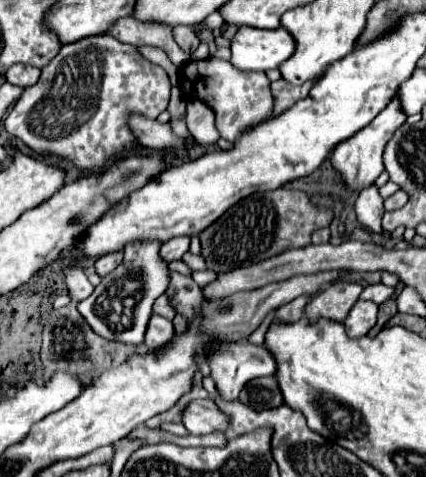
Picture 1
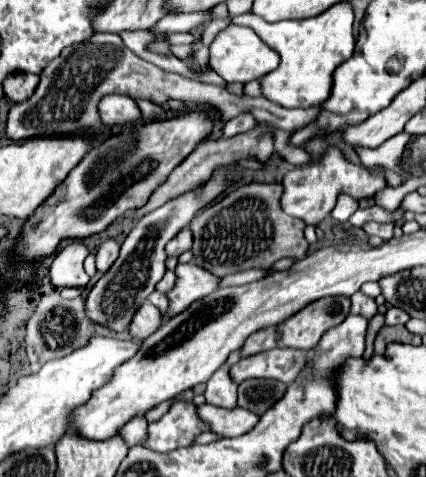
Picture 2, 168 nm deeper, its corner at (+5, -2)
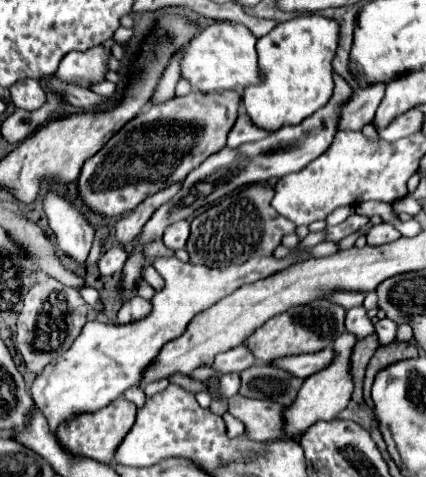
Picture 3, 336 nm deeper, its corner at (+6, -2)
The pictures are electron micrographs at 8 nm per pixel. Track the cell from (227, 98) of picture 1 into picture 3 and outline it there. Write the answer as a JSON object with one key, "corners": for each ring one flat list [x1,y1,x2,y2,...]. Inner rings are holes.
{"corners":[[241,111,234,128,228,134,228,148,238,148,240,144,256,142,256,140,262,140,264,136,268,136,268,132,262,132,260,128,252,126,249,116]]}

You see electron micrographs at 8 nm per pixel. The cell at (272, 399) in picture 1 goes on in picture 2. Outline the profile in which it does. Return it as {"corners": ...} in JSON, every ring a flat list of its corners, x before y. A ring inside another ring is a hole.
{"corners":[[245,380,239,384,239,406,259,416,285,394,285,384,277,380]]}

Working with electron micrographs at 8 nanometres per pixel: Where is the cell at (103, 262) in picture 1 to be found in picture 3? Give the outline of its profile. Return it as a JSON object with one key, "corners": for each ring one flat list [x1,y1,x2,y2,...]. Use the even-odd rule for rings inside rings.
{"corners":[[112,246,110,250,104,252,104,256,98,262,98,268,104,276,120,274,124,268,124,262,128,260,128,252,122,246]]}

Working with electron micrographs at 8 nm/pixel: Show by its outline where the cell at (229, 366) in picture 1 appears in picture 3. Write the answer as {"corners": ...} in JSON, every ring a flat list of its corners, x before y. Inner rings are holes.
{"corners":[[324,348,316,354,302,354,302,356,290,356,290,358,278,360,276,366,284,368,286,372,290,372,298,378,308,378,308,376,328,368,328,364,332,364,332,358,334,358,334,350]]}

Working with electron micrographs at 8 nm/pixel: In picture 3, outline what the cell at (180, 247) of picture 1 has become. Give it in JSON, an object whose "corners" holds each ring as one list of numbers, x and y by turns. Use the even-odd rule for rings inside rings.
{"corners":[[180,220,180,222,170,224,170,226,166,228,162,240,164,240,166,248,178,250,178,248,184,248,184,246,186,246,188,234,190,234,190,222,188,222,188,220]]}

